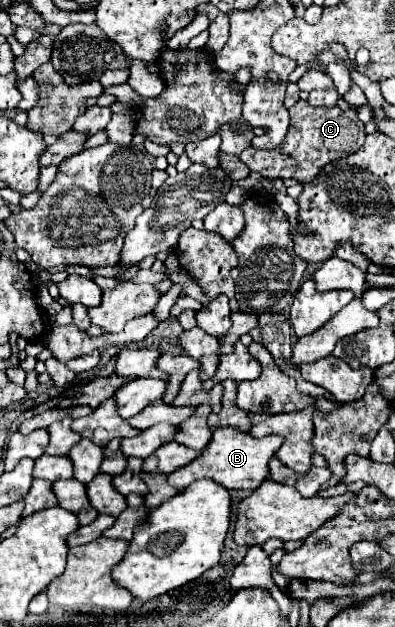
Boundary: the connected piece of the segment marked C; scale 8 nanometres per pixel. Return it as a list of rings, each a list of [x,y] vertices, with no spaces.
[[[297,101],[291,109],[291,127],[287,139],[281,147],[273,151],[261,151],[247,147],[239,159],[255,173],[273,179],[273,177],[295,177],[301,183],[309,183],[319,175],[319,169],[335,159],[351,155],[365,143],[365,125],[357,117],[357,109],[341,107],[313,107],[309,101]]]

